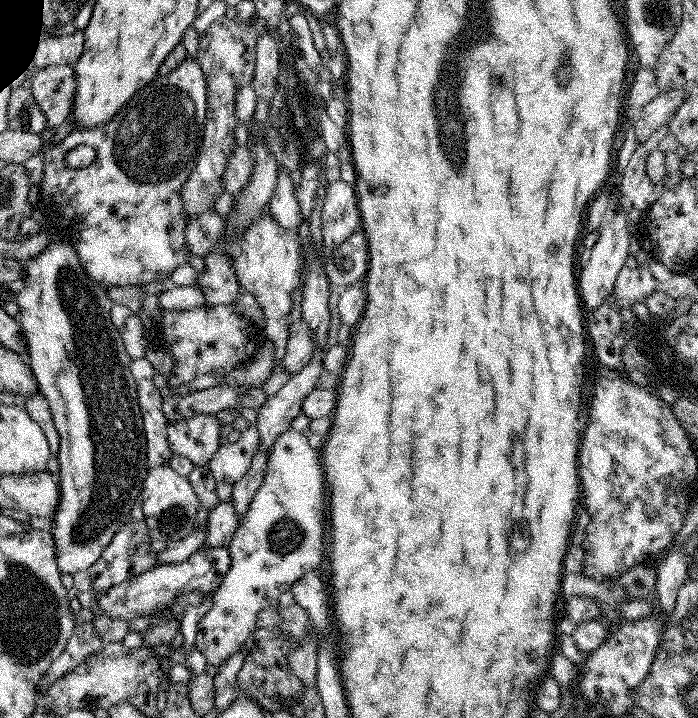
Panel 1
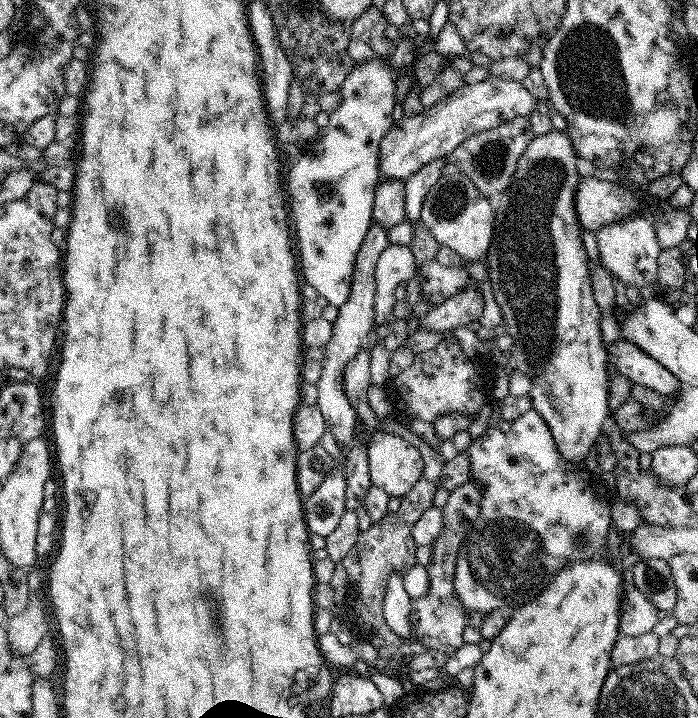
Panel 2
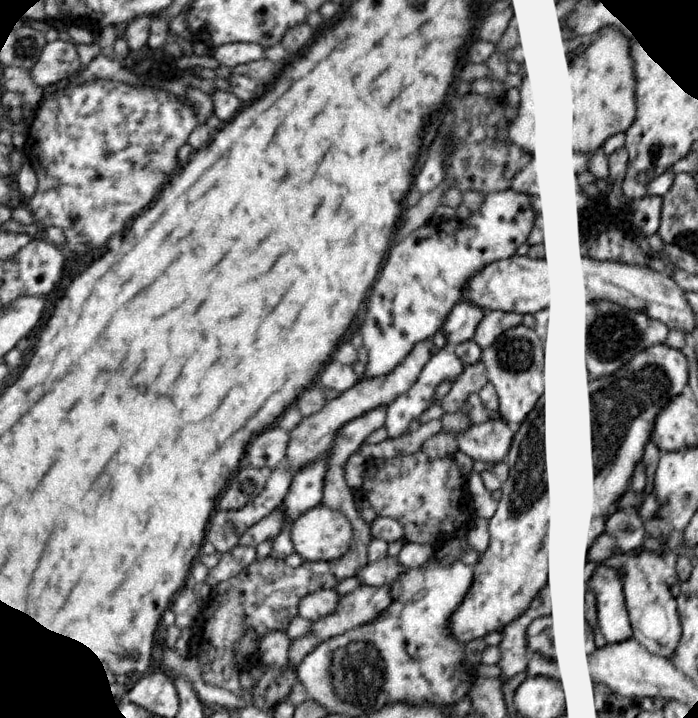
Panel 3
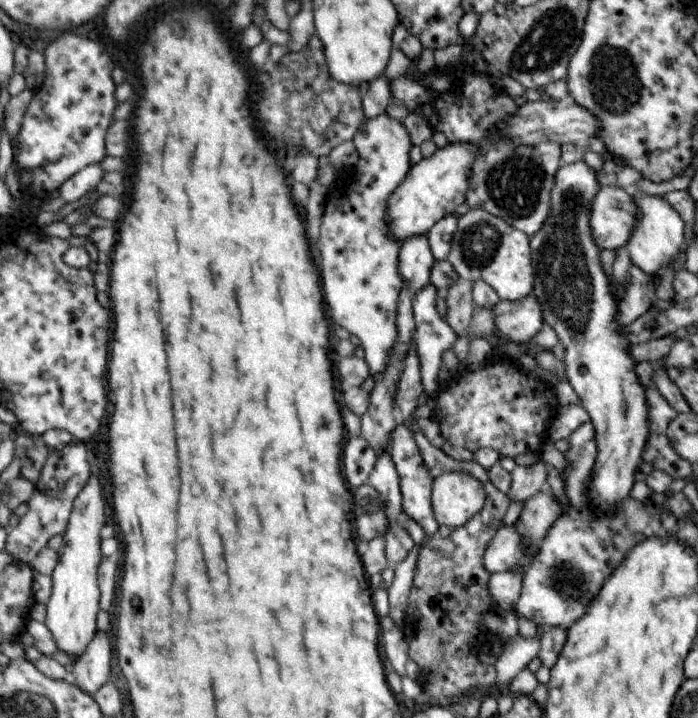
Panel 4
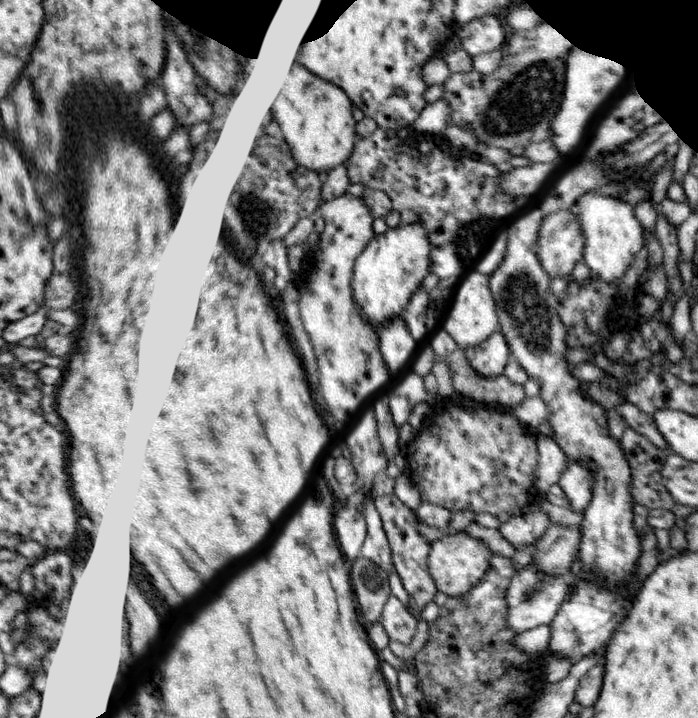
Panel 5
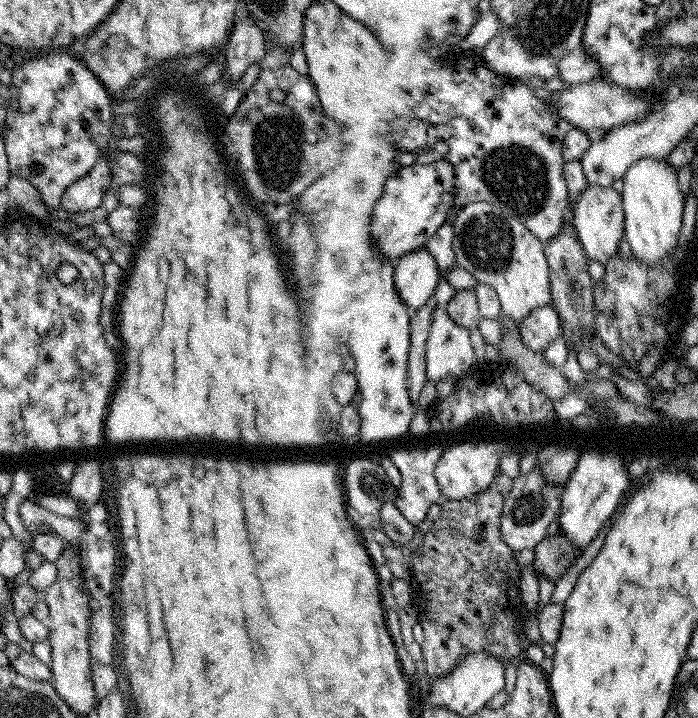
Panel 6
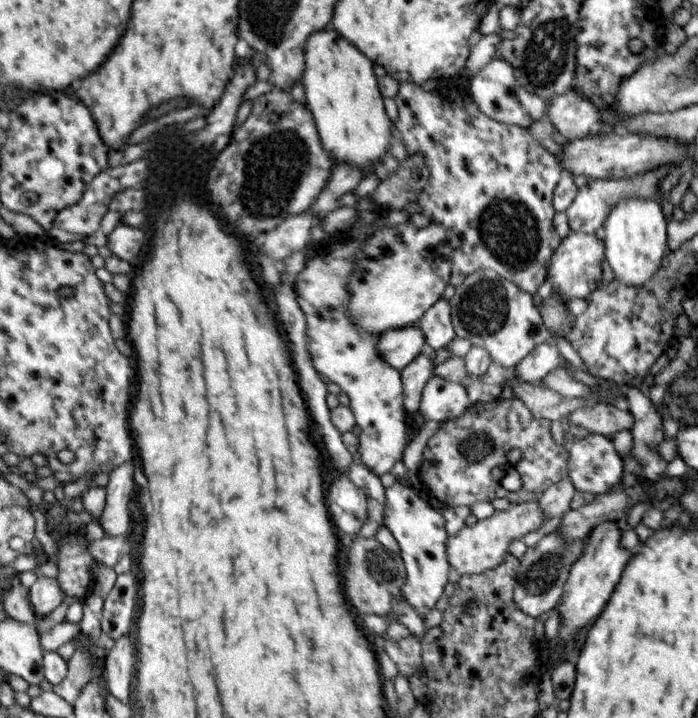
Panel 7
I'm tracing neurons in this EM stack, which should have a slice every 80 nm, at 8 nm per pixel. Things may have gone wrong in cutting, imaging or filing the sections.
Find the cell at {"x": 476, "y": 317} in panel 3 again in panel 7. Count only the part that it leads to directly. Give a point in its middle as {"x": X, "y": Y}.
{"x": 400, "y": 347}

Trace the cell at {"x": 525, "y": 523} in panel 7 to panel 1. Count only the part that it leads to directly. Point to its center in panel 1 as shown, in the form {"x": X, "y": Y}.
{"x": 269, "y": 260}

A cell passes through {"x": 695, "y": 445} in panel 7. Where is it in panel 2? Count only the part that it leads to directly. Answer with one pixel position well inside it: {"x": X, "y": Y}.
{"x": 639, "y": 369}

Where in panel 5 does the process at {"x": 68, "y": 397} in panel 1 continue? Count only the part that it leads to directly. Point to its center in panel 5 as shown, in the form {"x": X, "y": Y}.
{"x": 528, "y": 316}

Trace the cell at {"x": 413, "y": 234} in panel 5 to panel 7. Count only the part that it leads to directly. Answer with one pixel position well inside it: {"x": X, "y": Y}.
{"x": 407, "y": 270}

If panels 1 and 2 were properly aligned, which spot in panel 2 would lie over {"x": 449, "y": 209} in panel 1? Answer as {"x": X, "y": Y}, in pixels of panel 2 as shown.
{"x": 212, "y": 525}

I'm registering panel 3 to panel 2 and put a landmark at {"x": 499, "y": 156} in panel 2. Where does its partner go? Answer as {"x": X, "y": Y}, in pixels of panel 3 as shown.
{"x": 623, "y": 339}

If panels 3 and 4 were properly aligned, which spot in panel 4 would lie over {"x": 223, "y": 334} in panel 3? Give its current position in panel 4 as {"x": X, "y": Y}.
{"x": 248, "y": 410}

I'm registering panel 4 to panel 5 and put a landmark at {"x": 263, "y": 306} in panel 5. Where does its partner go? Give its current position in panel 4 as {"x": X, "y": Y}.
{"x": 281, "y": 220}

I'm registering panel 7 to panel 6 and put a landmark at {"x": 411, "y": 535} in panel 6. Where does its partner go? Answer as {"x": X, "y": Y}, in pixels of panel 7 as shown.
{"x": 422, "y": 618}

